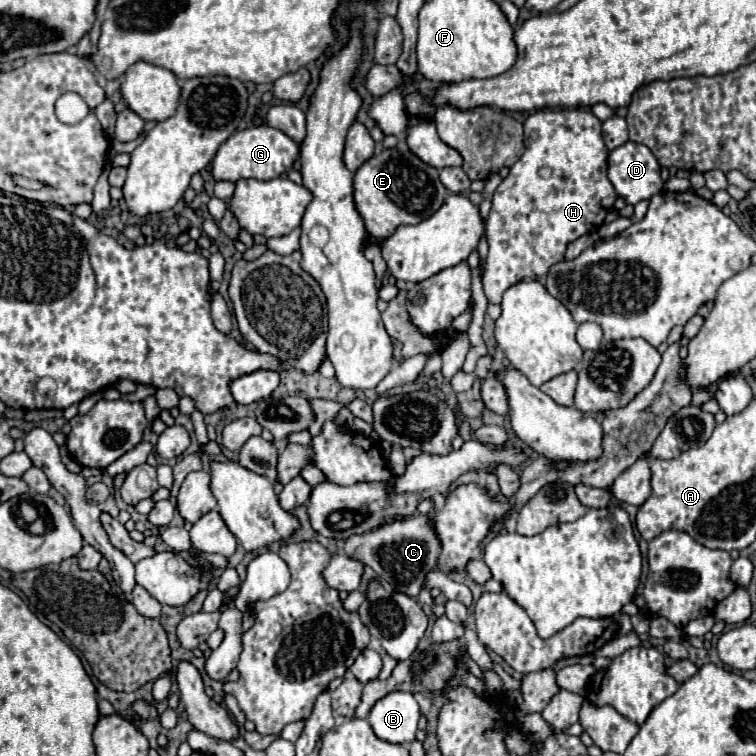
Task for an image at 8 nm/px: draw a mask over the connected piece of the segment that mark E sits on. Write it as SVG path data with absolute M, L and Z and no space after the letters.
M383 148L379 154L371 156L361 170L357 168L353 176L355 208L361 214L369 236L377 240L385 240L401 224L419 224L433 216L445 202L445 196L447 190L439 182L437 168L425 164L411 150Z

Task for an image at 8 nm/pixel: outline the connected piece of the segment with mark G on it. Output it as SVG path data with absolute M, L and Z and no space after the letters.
M257 126L241 130L229 136L217 150L213 158L213 178L215 180L231 180L237 182L239 178L257 178L257 180L273 180L285 174L299 156L299 144L271 126Z

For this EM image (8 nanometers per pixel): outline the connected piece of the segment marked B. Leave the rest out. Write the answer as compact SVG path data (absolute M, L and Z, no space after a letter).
M389 692L375 702L367 722L381 740L409 744L415 740L419 716L419 704L411 692Z

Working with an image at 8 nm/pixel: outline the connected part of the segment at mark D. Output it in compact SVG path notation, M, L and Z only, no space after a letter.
M625 142L609 152L607 178L627 204L649 200L663 190L661 166L645 144Z

